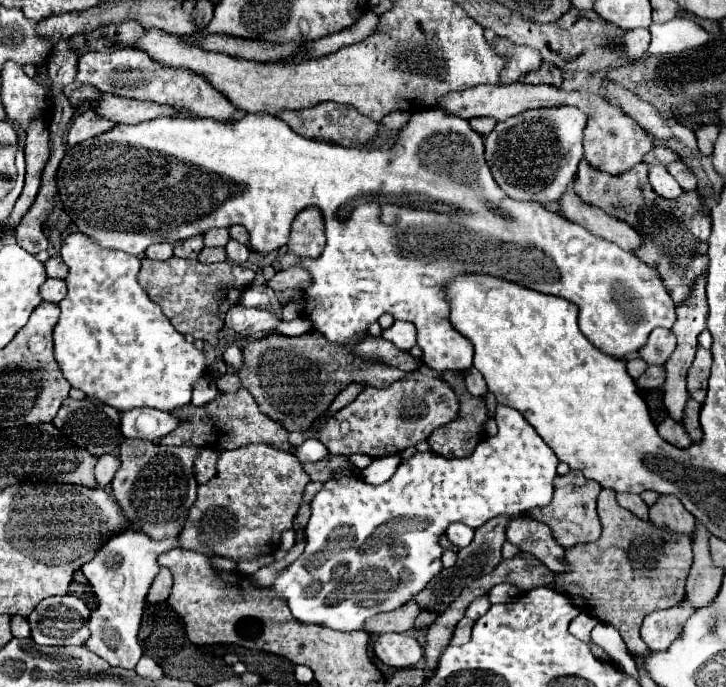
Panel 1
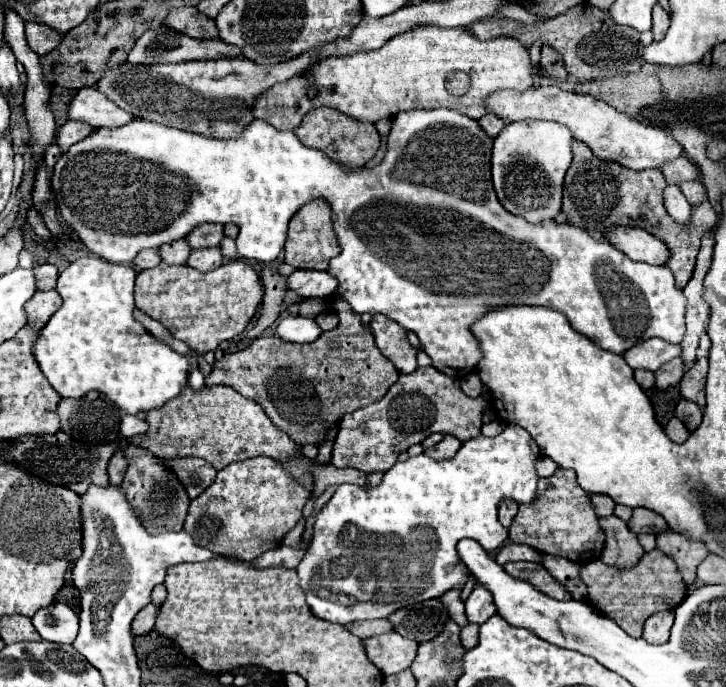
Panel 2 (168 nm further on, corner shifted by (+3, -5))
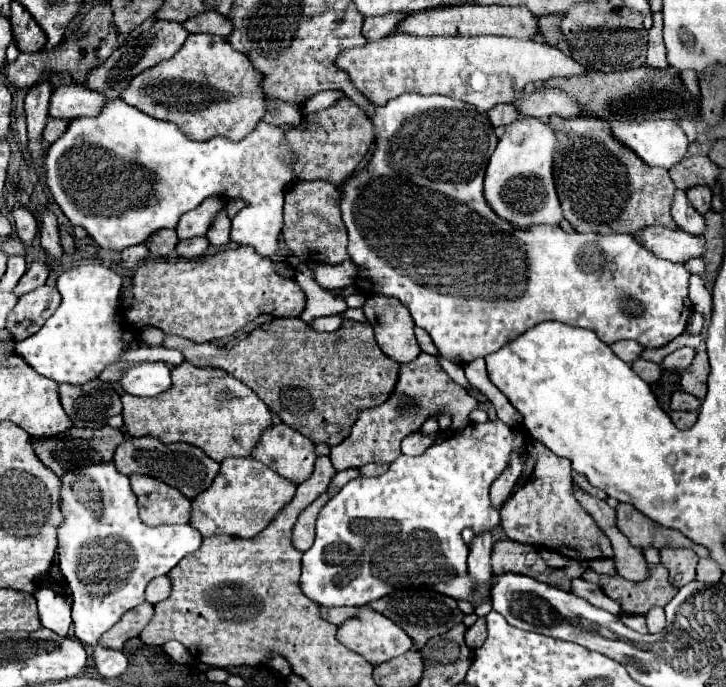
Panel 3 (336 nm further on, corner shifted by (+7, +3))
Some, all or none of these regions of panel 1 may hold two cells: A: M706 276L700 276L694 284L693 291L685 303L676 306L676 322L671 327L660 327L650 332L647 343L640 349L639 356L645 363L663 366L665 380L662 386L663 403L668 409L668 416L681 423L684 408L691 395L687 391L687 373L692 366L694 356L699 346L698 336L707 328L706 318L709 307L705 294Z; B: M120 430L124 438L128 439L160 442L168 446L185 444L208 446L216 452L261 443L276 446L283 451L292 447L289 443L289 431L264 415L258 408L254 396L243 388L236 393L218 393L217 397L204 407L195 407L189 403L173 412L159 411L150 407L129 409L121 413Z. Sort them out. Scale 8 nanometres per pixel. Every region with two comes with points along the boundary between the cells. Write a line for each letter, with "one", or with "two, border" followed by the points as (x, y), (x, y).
A: two, border (670, 327), (675, 336), (676, 343), (663, 366)
B: two, border (173, 412), (180, 420), (179, 424), (159, 441)

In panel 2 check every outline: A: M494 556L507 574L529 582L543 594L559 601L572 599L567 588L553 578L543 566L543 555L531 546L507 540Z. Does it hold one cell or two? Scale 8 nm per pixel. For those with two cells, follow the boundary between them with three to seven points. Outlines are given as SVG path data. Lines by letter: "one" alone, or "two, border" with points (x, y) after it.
A: two, border (541, 563), (529, 560), (509, 560), (503, 566)

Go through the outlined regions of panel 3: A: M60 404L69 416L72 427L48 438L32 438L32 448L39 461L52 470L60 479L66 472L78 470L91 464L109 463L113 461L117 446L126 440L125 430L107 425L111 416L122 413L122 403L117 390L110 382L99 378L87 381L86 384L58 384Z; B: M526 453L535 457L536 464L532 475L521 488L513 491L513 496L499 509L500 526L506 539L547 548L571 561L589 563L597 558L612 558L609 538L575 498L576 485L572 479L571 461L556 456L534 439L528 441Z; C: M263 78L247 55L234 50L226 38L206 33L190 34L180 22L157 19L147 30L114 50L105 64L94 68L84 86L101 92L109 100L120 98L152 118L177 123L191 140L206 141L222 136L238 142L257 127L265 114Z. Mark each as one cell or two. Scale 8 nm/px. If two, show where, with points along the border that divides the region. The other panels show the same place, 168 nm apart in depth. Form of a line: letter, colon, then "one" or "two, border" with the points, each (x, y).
A: two, border (106, 425), (97, 428), (72, 427)
B: one
C: two, border (190, 34), (171, 57), (138, 72), (122, 89), (120, 97)

